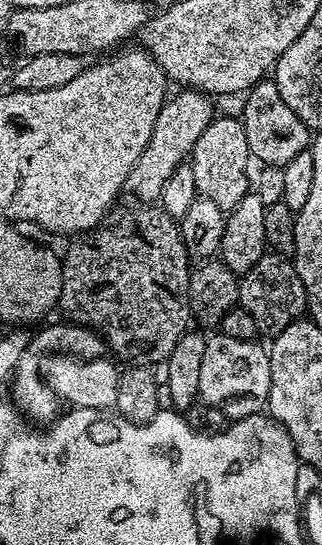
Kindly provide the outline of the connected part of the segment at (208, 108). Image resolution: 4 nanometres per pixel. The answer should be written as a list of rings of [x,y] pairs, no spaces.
[[[183,88],[180,94],[172,93],[164,102],[161,112],[157,112],[157,124],[153,124],[153,136],[149,136],[149,144],[145,144],[145,152],[133,164],[133,172],[129,172],[126,189],[132,190],[143,204],[151,204],[159,199],[169,176],[173,176],[179,165],[186,163],[191,157],[193,144],[197,144],[197,136],[216,117],[217,110],[210,97],[202,90]]]

